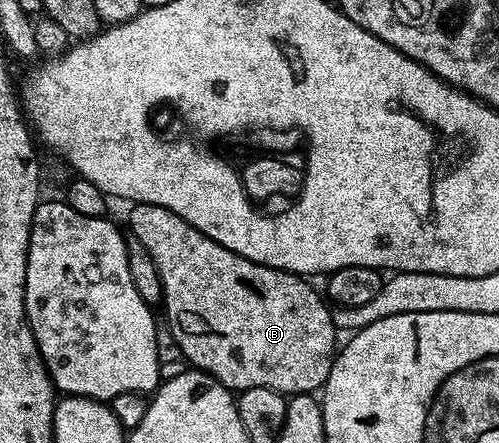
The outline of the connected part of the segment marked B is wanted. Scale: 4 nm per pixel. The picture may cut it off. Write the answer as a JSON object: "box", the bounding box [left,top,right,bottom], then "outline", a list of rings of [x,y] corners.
{"box":[127,204,338,394],"outline":[[[132,204],[129,209],[127,231],[138,237],[154,260],[161,278],[162,309],[168,315],[168,328],[193,369],[210,373],[237,393],[247,388],[269,388],[281,394],[312,394],[323,389],[338,348],[338,329],[332,320],[333,309],[321,293],[320,297],[308,288],[305,277],[242,258],[242,254],[226,250],[226,246],[206,238],[206,234],[162,206]]]}

